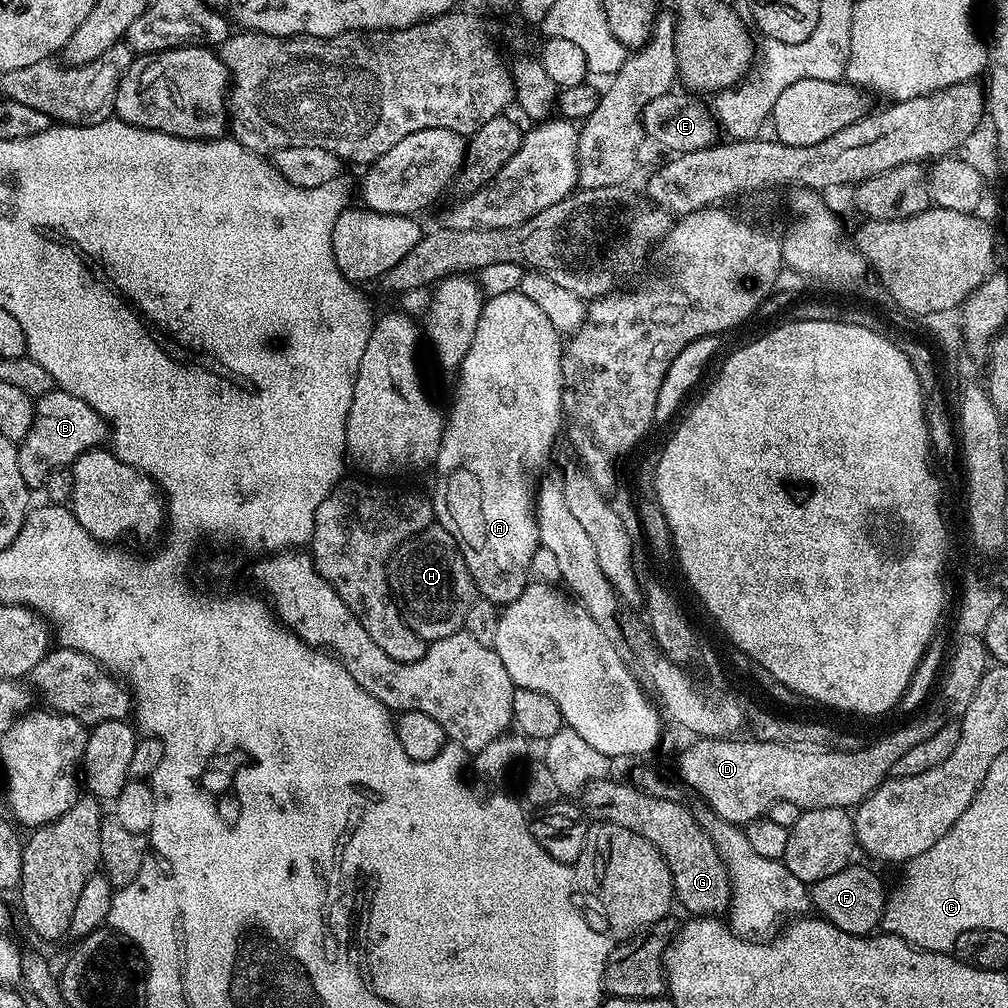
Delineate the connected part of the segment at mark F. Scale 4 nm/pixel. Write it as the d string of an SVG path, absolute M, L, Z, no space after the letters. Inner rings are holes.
M853 862L848 867L838 870L838 874L830 874L830 878L822 878L810 888L810 904L817 908L819 915L829 924L838 926L838 930L846 930L846 934L855 936L871 936L881 927L884 919L884 905L886 903L886 888L884 884L868 868L863 868L859 862Z

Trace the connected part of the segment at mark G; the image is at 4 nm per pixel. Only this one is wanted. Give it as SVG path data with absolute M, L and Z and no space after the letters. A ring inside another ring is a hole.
M619 779L596 780L589 784L582 793L582 804L587 815L593 821L614 822L642 834L650 846L657 848L672 875L672 891L675 899L692 912L693 917L715 917L729 907L732 899L732 886L728 883L728 871L709 838L708 831L699 819L692 817L692 812L676 800L667 800L664 794L643 792L635 783L619 784Z

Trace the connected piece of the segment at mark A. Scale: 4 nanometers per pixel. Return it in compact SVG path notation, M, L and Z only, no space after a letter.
M519 290L497 296L489 296L484 301L484 309L478 318L478 330L474 330L474 338L470 342L470 350L466 350L466 358L462 358L458 375L460 382L456 388L456 397L452 400L452 409L446 412L444 422L444 433L440 439L440 449L436 455L434 473L436 472L436 489L430 492L434 520L439 527L445 528L454 539L456 545L460 547L462 558L470 570L473 582L476 583L476 591L481 597L498 606L503 606L514 602L518 594L527 588L530 583L530 573L532 571L532 559L534 550L540 547L540 535L536 525L536 513L534 511L534 480L524 472L532 472L535 468L540 468L544 464L544 459L552 452L552 447L556 444L556 435L561 435L562 421L565 419L564 411L564 375L560 358L562 355L562 336L557 332L556 327L522 294Z

